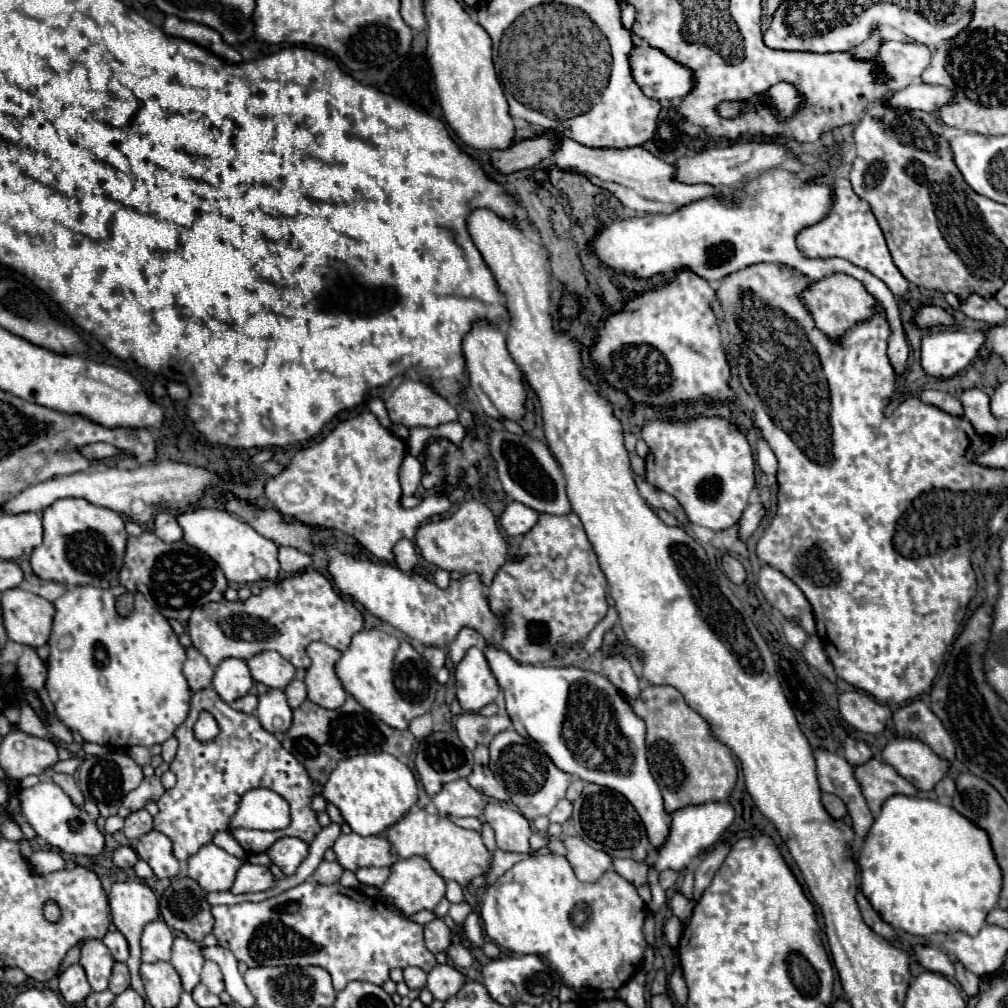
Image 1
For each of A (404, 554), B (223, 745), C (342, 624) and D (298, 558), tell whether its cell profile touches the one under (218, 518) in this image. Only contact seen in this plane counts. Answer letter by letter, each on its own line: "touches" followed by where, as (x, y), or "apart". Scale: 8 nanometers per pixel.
A: apart
B: apart
C: touches (273, 581)
D: touches (279, 560)

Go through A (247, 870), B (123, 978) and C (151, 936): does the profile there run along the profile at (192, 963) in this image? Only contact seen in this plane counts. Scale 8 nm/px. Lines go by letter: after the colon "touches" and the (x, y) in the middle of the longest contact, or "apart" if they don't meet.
A: apart
B: apart
C: touches (171, 949)

